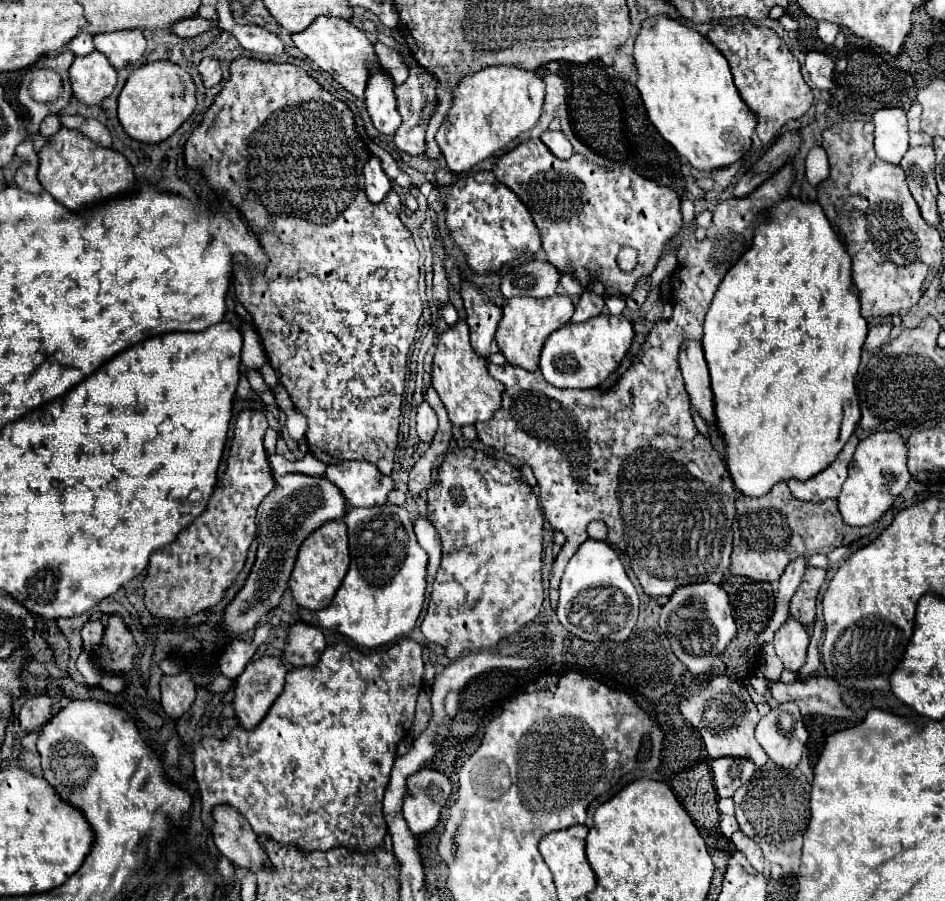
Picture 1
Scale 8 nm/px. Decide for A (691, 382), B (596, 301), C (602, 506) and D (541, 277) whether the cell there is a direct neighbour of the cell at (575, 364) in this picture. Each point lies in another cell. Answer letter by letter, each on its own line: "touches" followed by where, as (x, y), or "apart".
A: apart
B: touches (587, 319)
C: touches (563, 387)
D: apart

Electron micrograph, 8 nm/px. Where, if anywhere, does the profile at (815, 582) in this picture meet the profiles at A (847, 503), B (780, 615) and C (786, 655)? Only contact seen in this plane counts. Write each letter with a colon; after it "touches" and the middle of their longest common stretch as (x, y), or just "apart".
A: apart
B: touches (795, 590)
C: touches (799, 622)

